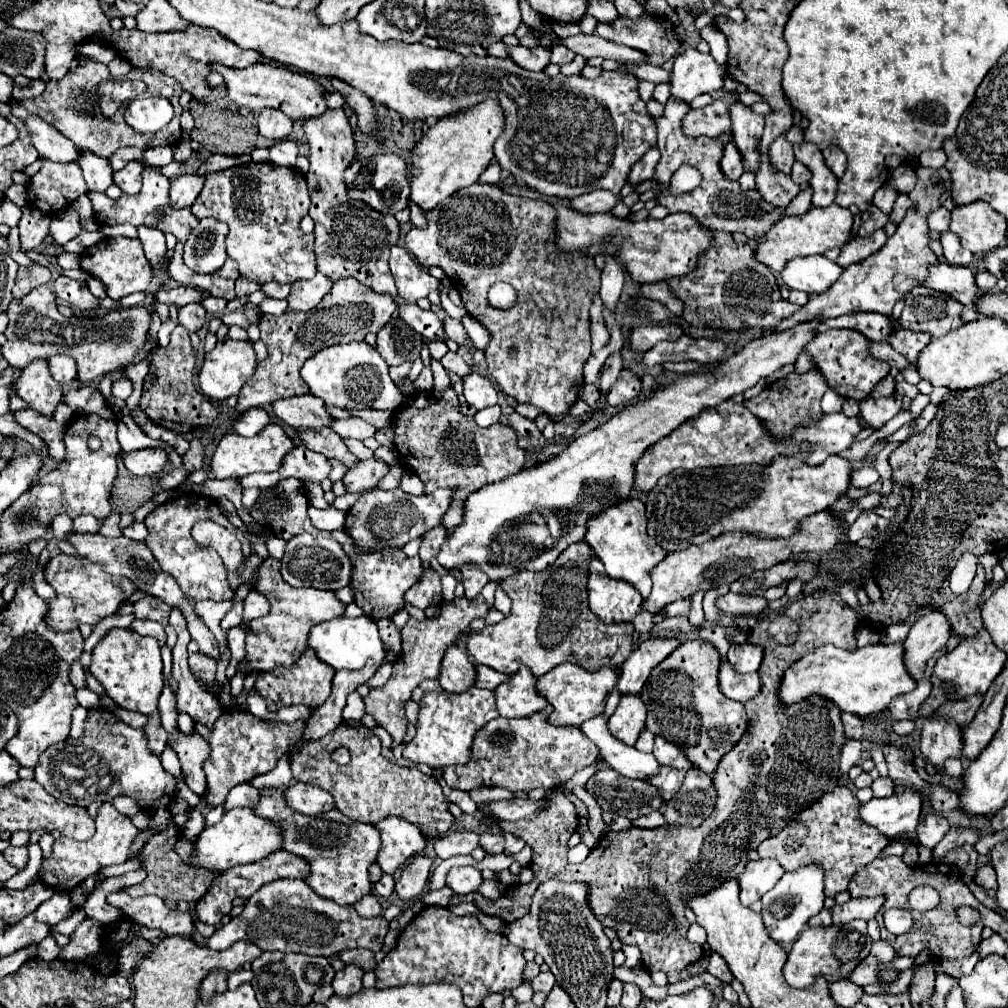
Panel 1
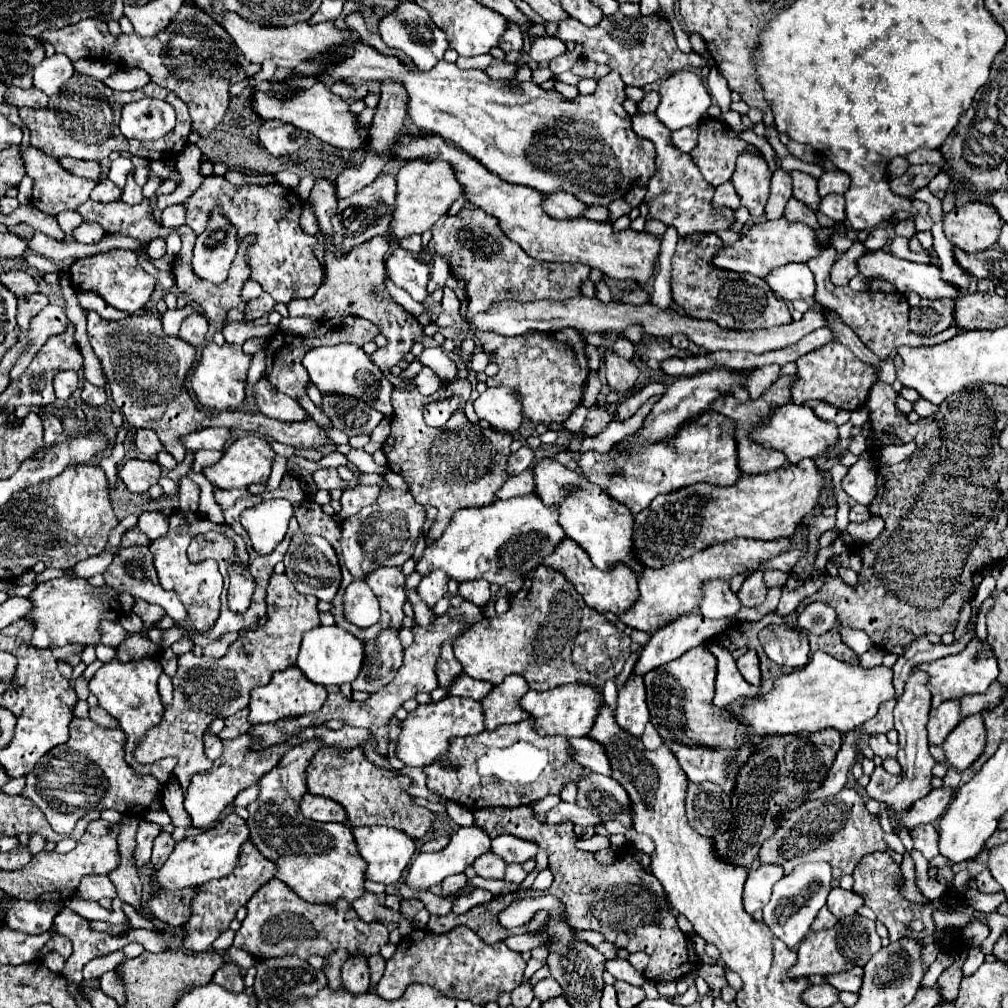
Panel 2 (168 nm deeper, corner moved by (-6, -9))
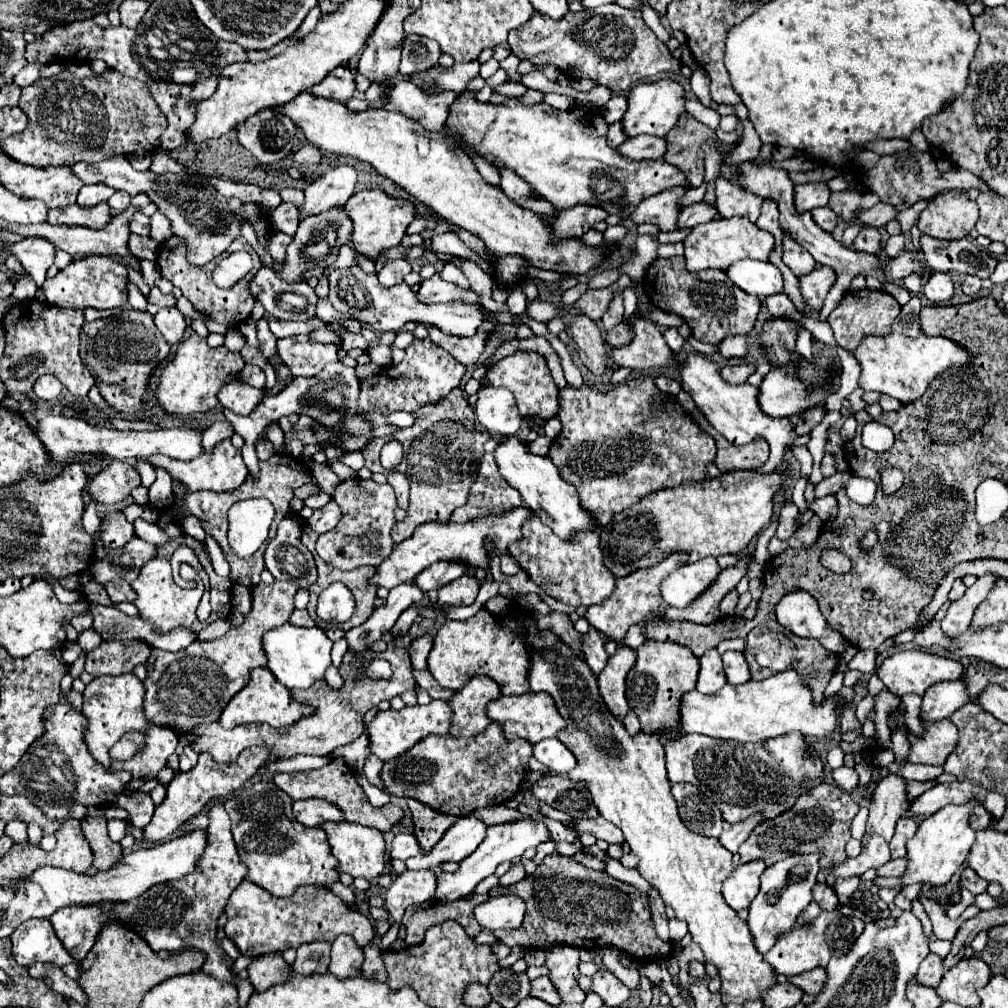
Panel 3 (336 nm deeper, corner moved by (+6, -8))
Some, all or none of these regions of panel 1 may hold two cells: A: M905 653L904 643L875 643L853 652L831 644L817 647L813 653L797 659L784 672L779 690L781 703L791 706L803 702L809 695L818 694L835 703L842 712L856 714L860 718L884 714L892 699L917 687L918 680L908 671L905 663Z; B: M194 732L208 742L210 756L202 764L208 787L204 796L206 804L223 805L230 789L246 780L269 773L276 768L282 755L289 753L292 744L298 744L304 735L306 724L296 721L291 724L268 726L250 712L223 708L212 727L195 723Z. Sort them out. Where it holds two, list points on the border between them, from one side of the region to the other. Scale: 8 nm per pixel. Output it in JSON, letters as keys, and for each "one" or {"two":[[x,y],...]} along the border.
{"A":"one","B":"one"}

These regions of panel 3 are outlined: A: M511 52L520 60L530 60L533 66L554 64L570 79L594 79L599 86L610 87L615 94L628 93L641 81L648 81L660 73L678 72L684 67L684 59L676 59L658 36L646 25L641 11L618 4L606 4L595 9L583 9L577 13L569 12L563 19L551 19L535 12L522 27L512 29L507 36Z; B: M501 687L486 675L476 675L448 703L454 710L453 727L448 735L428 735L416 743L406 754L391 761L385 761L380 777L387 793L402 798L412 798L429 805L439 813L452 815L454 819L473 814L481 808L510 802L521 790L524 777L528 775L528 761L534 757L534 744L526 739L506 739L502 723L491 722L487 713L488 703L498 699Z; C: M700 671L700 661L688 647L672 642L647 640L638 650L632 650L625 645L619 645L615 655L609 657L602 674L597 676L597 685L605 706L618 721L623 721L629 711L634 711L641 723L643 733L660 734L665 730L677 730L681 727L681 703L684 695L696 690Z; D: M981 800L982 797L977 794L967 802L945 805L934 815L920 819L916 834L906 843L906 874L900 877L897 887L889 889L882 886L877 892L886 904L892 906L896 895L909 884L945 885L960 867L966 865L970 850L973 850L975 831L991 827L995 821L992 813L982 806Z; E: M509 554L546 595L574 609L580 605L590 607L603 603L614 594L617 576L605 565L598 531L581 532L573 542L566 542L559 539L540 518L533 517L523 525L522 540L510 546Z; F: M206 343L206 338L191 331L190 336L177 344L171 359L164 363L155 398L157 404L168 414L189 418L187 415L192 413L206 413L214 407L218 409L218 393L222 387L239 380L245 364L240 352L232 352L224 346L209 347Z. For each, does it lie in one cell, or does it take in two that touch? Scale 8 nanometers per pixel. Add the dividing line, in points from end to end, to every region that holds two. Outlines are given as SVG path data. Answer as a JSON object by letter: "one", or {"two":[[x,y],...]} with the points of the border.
{"A":"one","B":{"two":[[491,722],[480,733],[471,737],[465,738],[462,735],[450,734]]},"C":{"two":[[637,650],[635,662],[625,676],[625,696],[627,704],[631,709]]},"D":{"two":[[981,806],[970,815],[969,824],[975,830]]},"E":"one","F":"one"}

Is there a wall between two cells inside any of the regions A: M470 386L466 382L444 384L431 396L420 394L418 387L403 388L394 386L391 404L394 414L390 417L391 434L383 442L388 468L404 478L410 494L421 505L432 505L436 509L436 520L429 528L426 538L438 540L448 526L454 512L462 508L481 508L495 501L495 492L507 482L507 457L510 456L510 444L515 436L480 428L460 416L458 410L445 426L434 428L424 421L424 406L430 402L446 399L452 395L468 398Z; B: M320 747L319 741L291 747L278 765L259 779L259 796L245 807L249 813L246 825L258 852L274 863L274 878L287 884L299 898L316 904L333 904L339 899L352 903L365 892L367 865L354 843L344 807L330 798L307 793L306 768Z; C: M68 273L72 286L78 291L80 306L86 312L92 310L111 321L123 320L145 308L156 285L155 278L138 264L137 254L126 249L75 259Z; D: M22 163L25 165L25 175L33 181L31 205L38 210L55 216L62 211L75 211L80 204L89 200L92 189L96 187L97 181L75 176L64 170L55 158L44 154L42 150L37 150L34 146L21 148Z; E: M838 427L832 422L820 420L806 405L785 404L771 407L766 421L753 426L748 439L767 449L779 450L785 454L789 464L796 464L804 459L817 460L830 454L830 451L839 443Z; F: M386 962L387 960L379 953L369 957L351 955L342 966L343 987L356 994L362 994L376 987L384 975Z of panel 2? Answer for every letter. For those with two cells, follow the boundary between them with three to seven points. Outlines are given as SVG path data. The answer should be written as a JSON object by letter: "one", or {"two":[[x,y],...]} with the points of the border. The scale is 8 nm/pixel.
{"A":"one","B":{"two":[[307,793],[299,803],[299,809],[307,818],[320,822],[347,823]]},"C":{"two":[[78,291],[95,292],[111,306],[129,314]]},"D":"one","E":"one","F":{"two":[[367,957],[366,962],[369,967],[370,985],[372,987]]}}

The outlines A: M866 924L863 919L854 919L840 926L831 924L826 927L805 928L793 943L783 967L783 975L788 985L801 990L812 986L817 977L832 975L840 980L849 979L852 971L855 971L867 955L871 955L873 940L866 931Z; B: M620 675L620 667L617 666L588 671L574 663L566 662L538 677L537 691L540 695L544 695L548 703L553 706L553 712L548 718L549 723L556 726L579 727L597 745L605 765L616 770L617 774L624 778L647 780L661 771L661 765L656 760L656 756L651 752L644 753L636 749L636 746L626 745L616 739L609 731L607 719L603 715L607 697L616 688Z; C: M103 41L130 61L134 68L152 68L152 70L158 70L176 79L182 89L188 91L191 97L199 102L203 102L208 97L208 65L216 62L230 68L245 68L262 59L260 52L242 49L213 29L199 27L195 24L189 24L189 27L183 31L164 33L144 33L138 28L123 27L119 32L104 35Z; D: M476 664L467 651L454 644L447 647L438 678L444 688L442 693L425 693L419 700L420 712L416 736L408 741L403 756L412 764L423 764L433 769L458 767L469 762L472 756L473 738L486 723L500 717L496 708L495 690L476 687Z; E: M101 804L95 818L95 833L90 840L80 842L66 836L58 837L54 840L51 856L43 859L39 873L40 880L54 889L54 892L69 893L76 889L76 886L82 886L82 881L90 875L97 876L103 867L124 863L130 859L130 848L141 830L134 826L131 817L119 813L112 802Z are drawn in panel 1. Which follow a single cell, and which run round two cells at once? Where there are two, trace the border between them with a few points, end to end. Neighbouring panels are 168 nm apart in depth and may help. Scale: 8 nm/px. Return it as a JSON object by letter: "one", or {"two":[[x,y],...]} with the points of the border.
{"A":"one","B":{"two":[[602,714],[589,718],[578,726]]},"C":"one","D":{"two":[[474,686],[460,692],[444,692]]},"E":"one"}

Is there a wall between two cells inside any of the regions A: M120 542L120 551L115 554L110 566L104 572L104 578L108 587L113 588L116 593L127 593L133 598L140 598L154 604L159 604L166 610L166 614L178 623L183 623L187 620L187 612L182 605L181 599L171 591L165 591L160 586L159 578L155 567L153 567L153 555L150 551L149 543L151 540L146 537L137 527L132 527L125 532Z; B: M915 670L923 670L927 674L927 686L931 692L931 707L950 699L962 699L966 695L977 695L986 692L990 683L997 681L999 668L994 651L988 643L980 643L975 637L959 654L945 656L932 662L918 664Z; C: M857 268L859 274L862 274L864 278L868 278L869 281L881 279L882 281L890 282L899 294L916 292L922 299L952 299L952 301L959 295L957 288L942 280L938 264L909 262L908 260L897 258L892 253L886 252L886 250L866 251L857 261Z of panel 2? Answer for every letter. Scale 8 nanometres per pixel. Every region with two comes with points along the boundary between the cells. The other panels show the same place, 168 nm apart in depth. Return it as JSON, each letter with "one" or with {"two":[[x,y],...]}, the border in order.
{"A":{"two":[[148,545],[135,544],[120,547]]},"B":"one","C":"one"}

